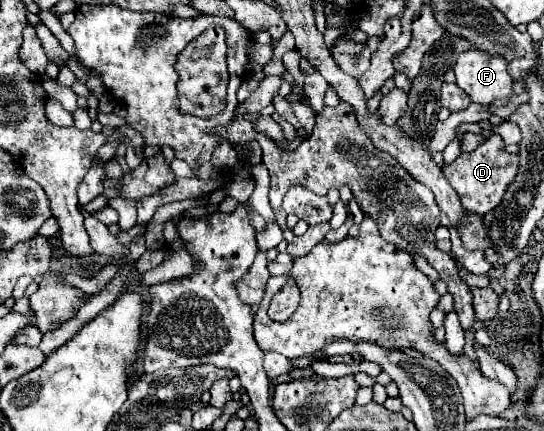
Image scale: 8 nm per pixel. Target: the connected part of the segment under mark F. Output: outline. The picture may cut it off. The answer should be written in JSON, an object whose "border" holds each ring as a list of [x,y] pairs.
{"border":[[[469,49],[463,51],[453,67],[455,75],[457,75],[457,85],[471,97],[473,103],[481,103],[481,105],[489,105],[493,99],[503,99],[511,95],[511,75],[507,73],[507,61],[501,55],[491,55],[479,49]]]}

